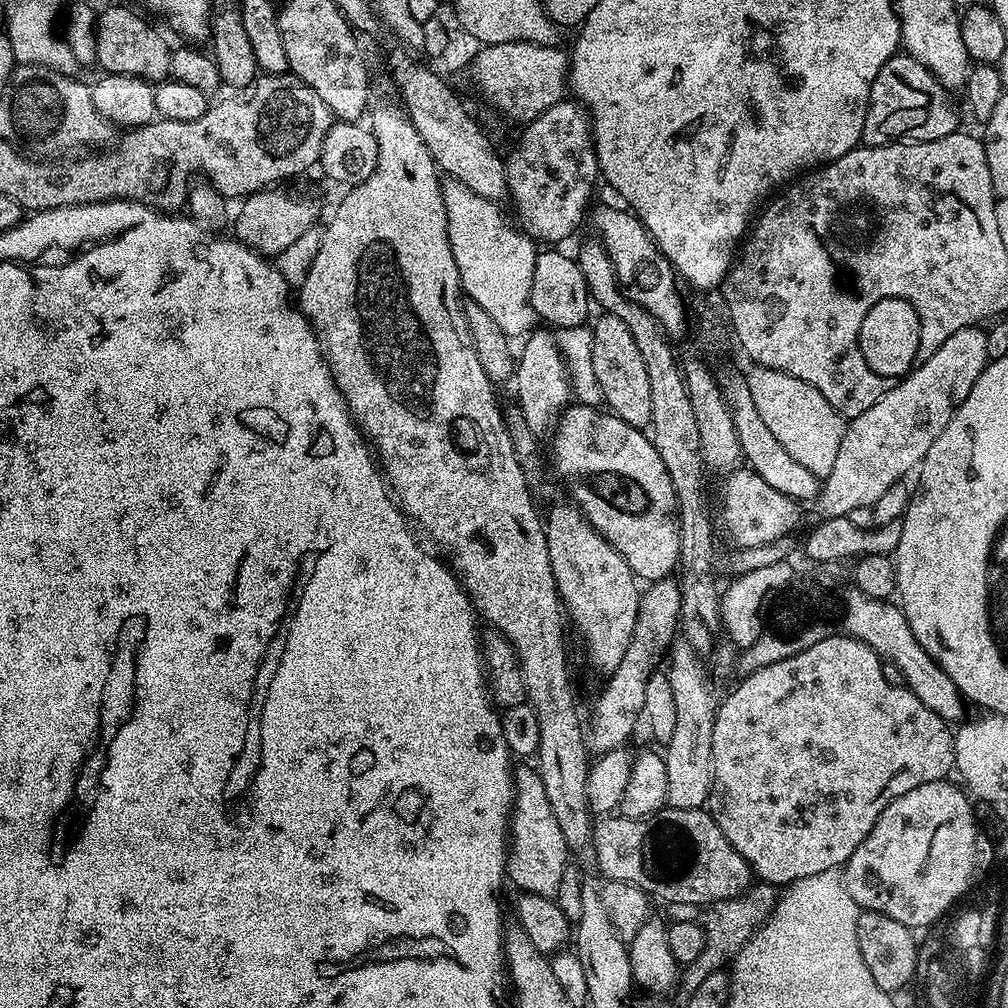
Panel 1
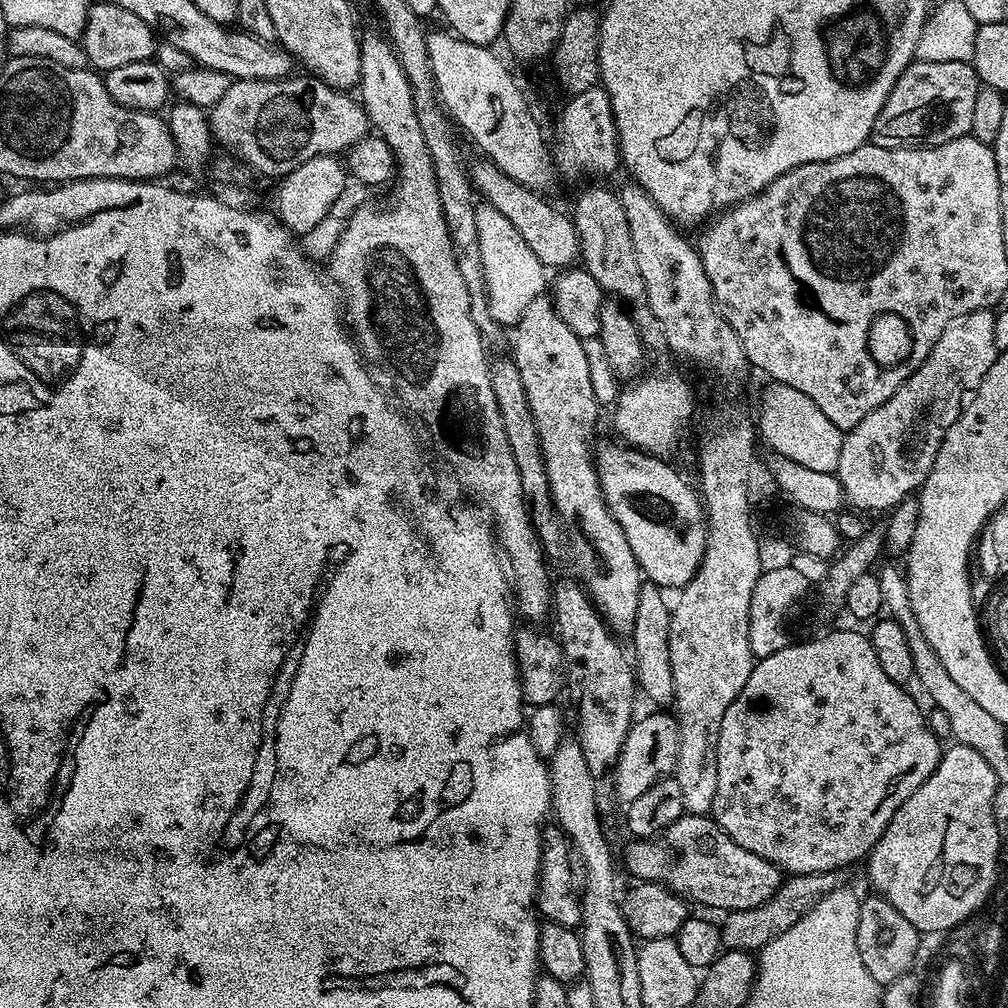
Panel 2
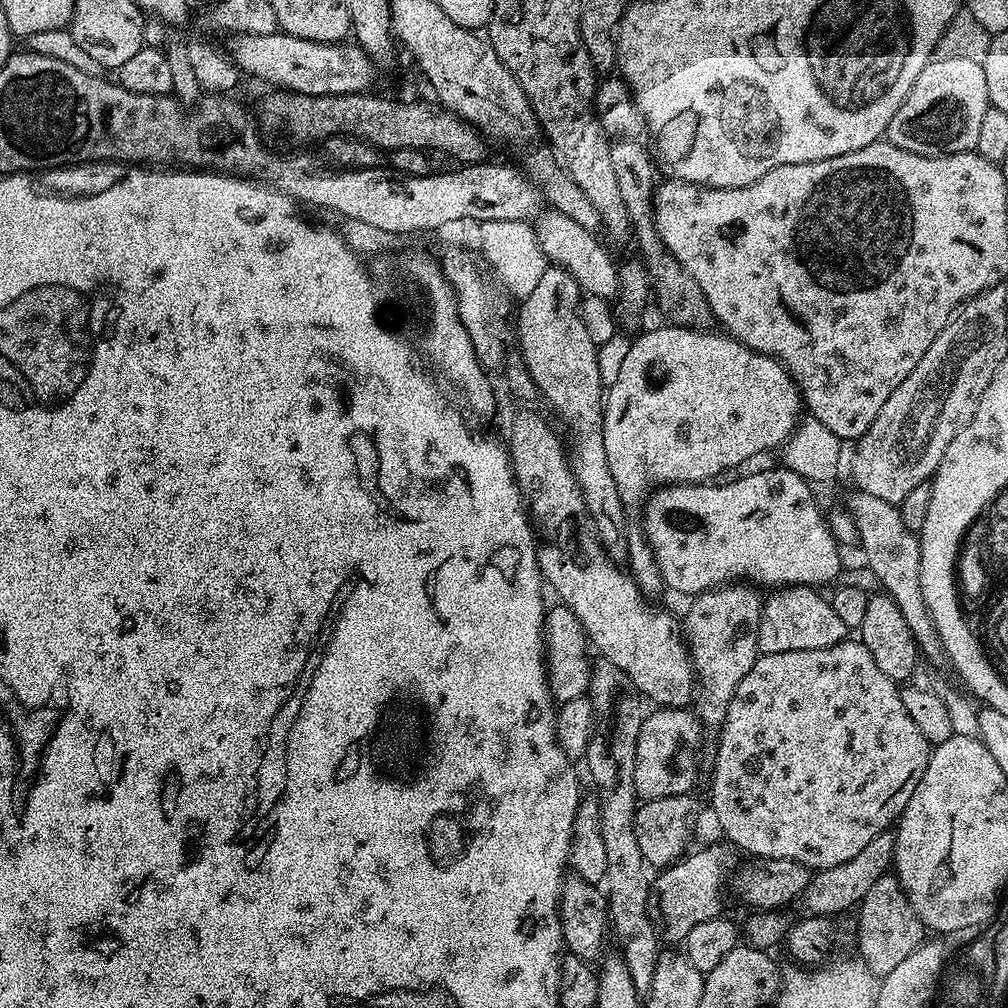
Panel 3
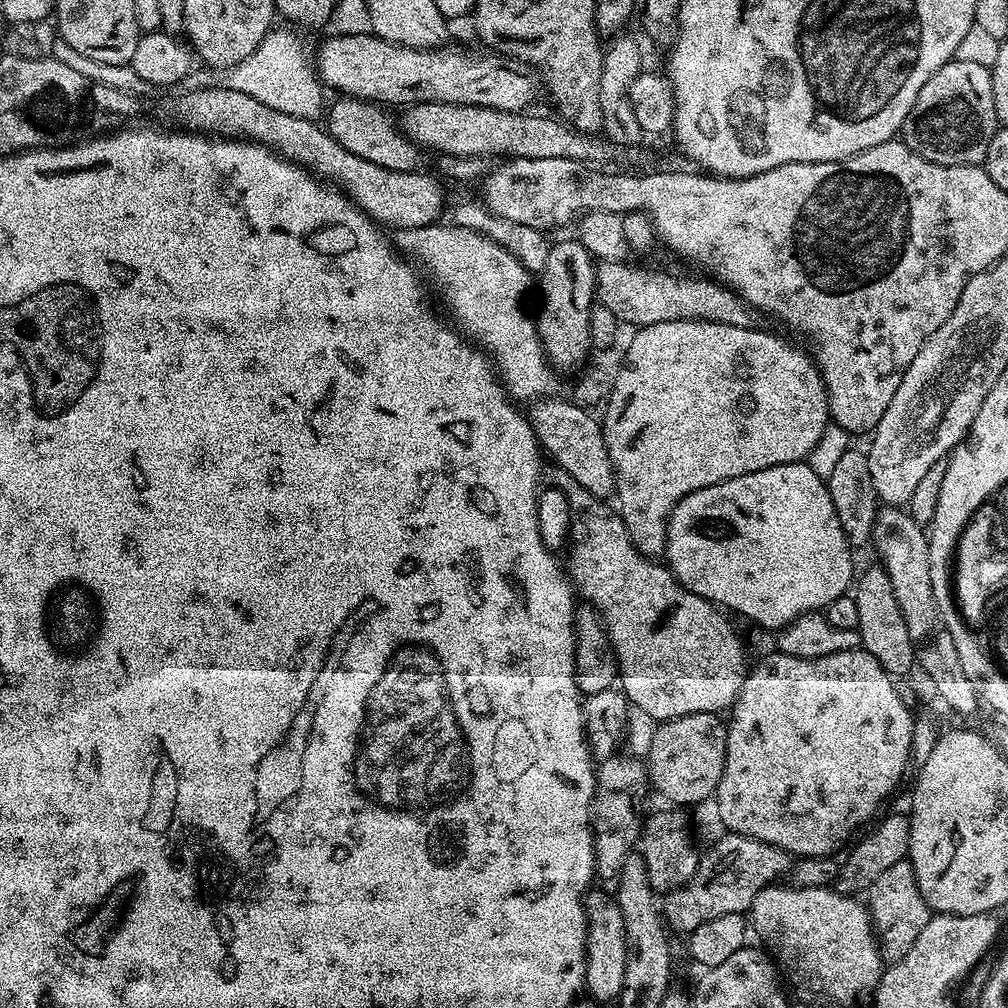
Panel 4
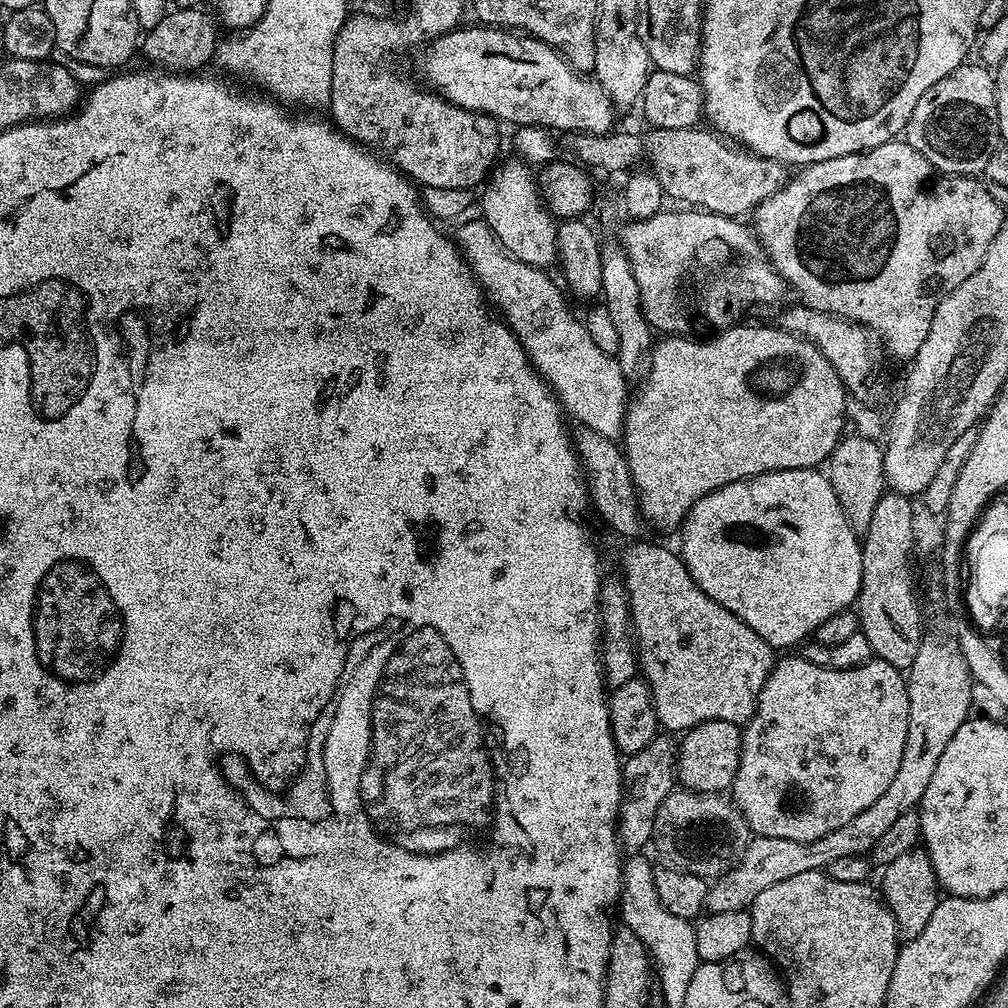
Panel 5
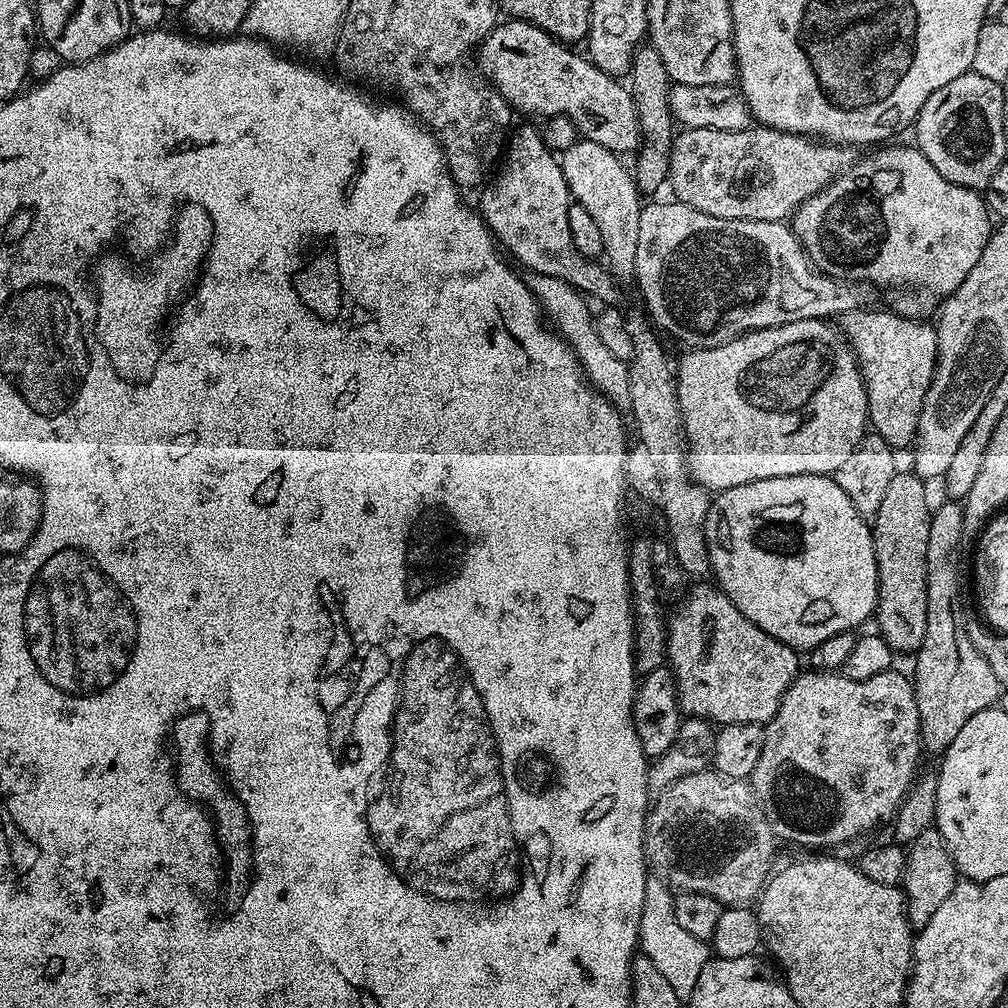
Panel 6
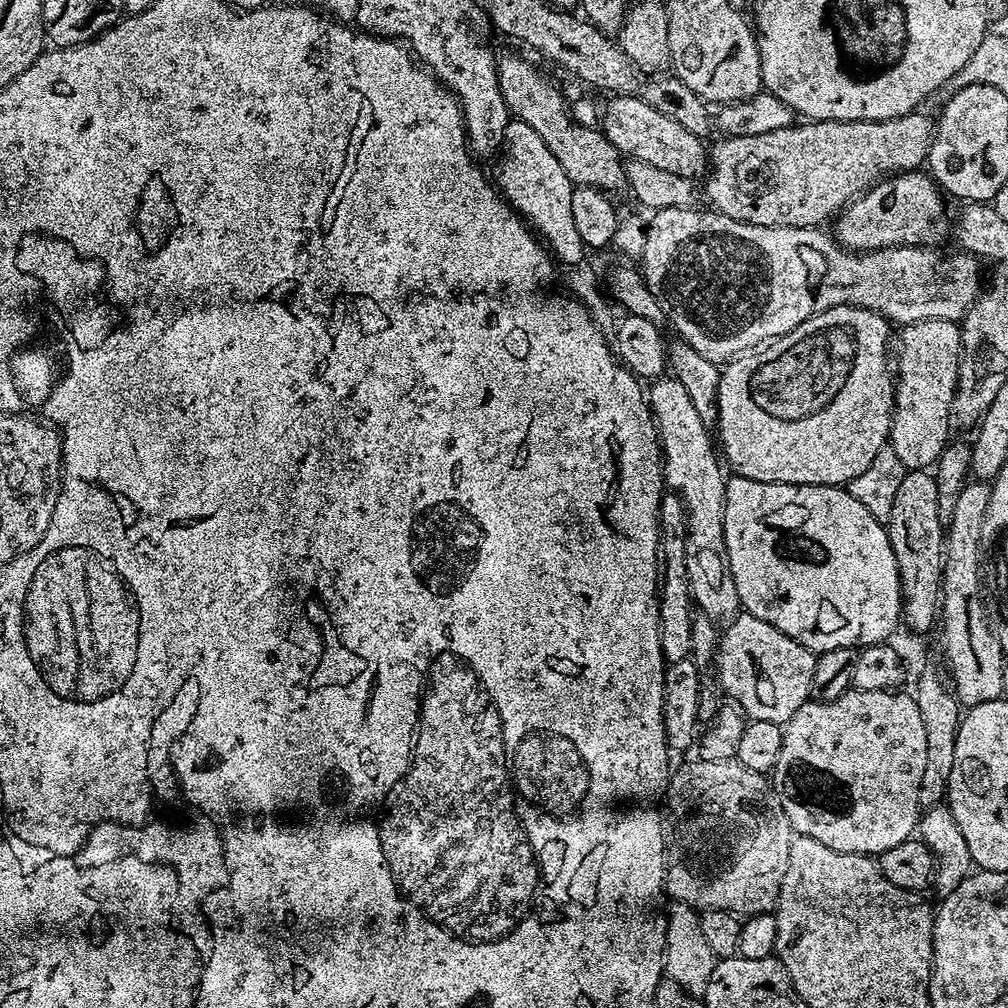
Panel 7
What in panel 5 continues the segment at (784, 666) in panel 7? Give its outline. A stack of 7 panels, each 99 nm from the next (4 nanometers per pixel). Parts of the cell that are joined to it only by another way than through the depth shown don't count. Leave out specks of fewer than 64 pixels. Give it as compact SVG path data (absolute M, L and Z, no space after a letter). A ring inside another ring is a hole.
M632 542L624 552L622 577L628 591L631 623L638 641L639 671L652 691L656 723L672 734L683 734L707 720L747 724L756 709L756 699L772 672L774 650L742 618L710 598L694 582L688 567L675 551L660 544Z

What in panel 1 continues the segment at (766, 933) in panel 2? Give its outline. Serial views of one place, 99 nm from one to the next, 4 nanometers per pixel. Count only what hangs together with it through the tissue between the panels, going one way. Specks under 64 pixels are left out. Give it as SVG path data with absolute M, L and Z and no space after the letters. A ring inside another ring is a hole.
M756 882L745 895L713 904L703 913L705 949L698 955L696 961L683 969L682 988L684 984L685 993L692 993L710 973L727 969L731 965L742 950L742 946L746 946L746 942L750 942L753 934L768 921L777 899L777 885Z

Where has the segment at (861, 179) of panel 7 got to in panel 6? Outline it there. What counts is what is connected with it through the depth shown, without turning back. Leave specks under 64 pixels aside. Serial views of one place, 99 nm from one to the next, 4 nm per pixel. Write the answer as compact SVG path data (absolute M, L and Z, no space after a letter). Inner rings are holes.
M749 126L746 130L702 130L701 128L684 128L675 133L672 147L668 154L668 178L667 183L672 184L672 192L677 201L682 204L694 206L694 210L702 210L702 214L710 214L714 218L726 218L727 220L761 220L762 222L787 221L795 213L796 209L814 194L829 184L832 180L837 180L846 169L852 167L854 163L853 149L848 146L830 144L827 142L817 142L807 136L795 136L789 132L779 132L773 128L763 126Z

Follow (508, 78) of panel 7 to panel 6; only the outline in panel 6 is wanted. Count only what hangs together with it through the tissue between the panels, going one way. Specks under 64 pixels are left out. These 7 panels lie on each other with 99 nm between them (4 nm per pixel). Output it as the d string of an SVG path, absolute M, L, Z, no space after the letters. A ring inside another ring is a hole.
M583 138L577 139L576 143L564 150L559 157L571 199L582 205L594 218L598 231L602 233L602 246L607 263L611 271L621 278L631 277L636 270L642 193L636 187L633 173L629 169L627 172L620 160L623 159L617 153L606 150L606 146L598 146L598 142L590 142Z

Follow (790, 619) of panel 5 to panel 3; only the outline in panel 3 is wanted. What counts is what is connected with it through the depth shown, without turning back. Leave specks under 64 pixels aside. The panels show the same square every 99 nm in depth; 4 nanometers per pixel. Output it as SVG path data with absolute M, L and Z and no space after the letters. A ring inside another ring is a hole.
M777 466L777 468L768 468L765 472L752 472L749 476L740 476L737 480L732 480L729 484L720 484L721 482L705 482L703 484L670 484L663 488L656 489L642 505L644 512L644 521L642 527L644 536L648 540L650 550L654 552L654 558L658 562L658 570L662 570L665 589L681 592L687 598L695 598L702 592L708 592L712 588L719 588L725 584L731 584L736 581L751 582L753 585L761 586L765 584L768 590L775 590L785 586L824 586L820 584L831 585L840 572L842 561L836 551L838 545L836 539L832 537L832 531L828 528L828 522L825 513L820 513L820 508L816 505L816 496L813 485L804 480L798 474L794 474L789 468Z

